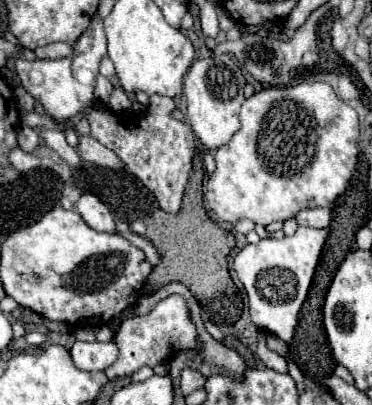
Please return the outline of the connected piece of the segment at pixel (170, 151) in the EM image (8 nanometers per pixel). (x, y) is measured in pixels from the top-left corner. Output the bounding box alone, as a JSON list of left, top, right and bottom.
[88,95,194,213]

